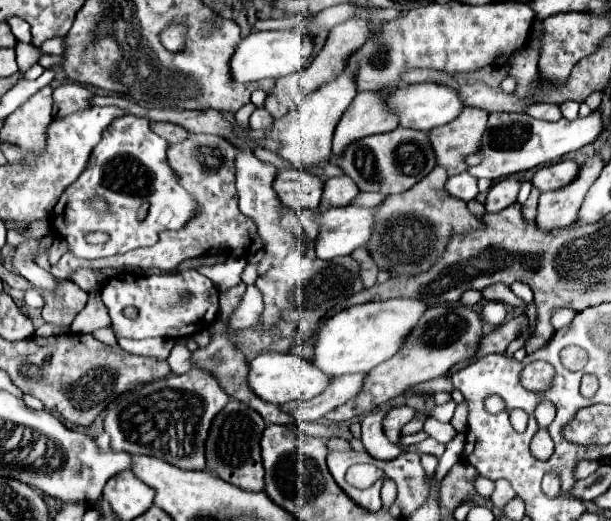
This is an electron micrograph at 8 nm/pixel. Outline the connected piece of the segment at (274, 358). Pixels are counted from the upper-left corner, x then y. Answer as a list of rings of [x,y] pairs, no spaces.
[[[276,351],[258,353],[250,361],[250,375],[248,375],[250,389],[264,401],[276,403],[276,405],[284,405],[296,399],[302,399],[302,401],[312,399],[330,385],[330,379],[332,377],[326,375],[324,371],[318,371],[318,367],[314,367],[312,361],[306,361],[294,353],[276,353]]]

